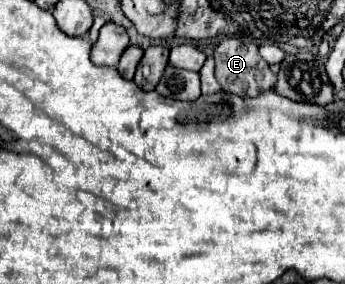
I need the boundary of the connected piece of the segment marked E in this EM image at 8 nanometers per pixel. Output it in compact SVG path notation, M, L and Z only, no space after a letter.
M236 37L224 39L216 51L214 51L214 61L216 61L216 77L222 83L222 89L240 97L256 97L266 89L272 89L276 83L276 75L270 71L268 63L258 55L258 47L254 43L244 43Z

